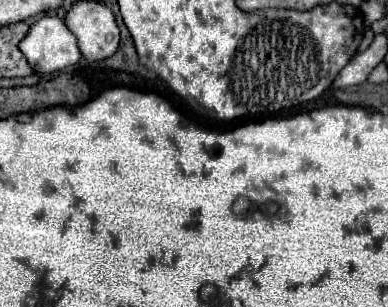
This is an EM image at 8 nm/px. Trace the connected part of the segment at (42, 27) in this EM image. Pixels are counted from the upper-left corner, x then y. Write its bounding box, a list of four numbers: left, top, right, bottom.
[20,16,82,74]

